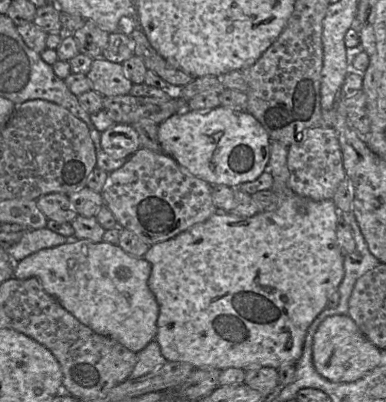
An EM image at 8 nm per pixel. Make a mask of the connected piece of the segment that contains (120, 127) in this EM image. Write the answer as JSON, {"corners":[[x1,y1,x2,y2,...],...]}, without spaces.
{"corners":[[115,123,100,134,103,151,113,159,127,159,140,148,138,135,129,124]]}

